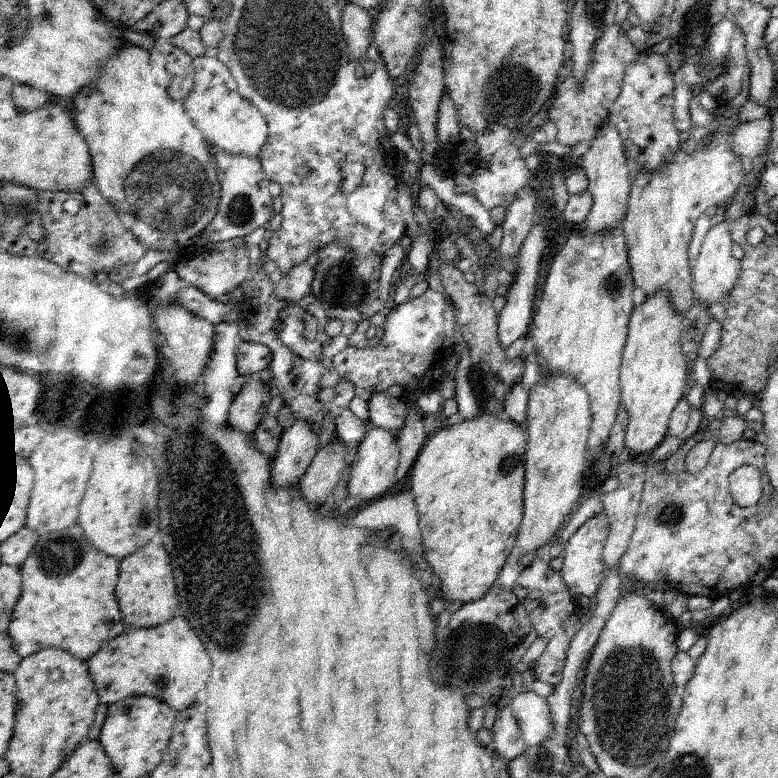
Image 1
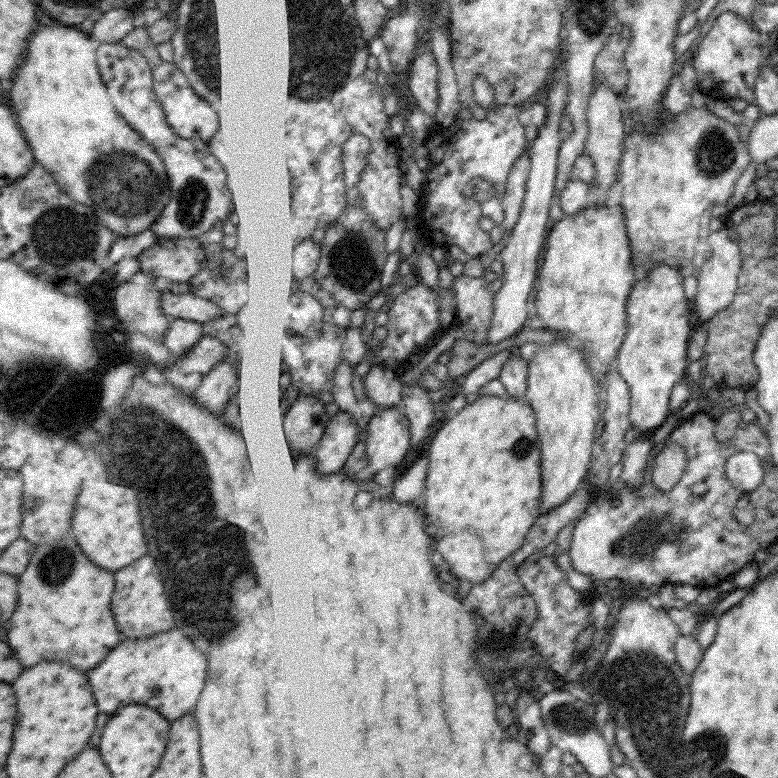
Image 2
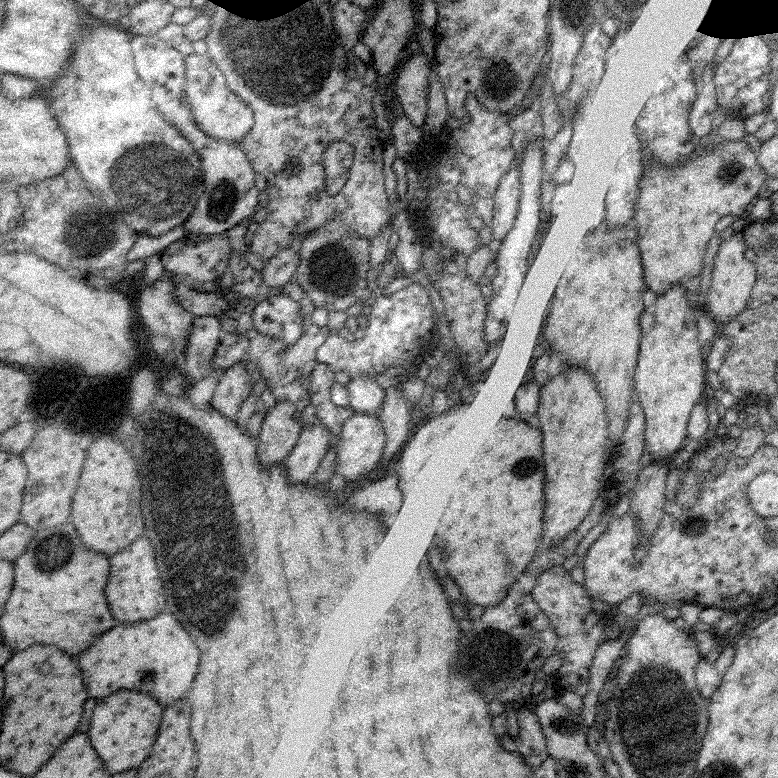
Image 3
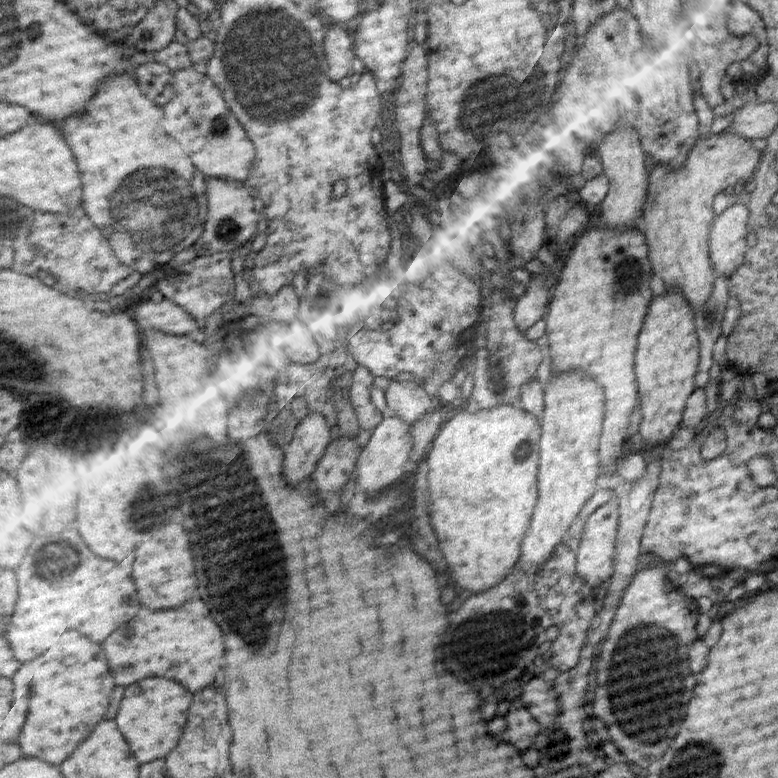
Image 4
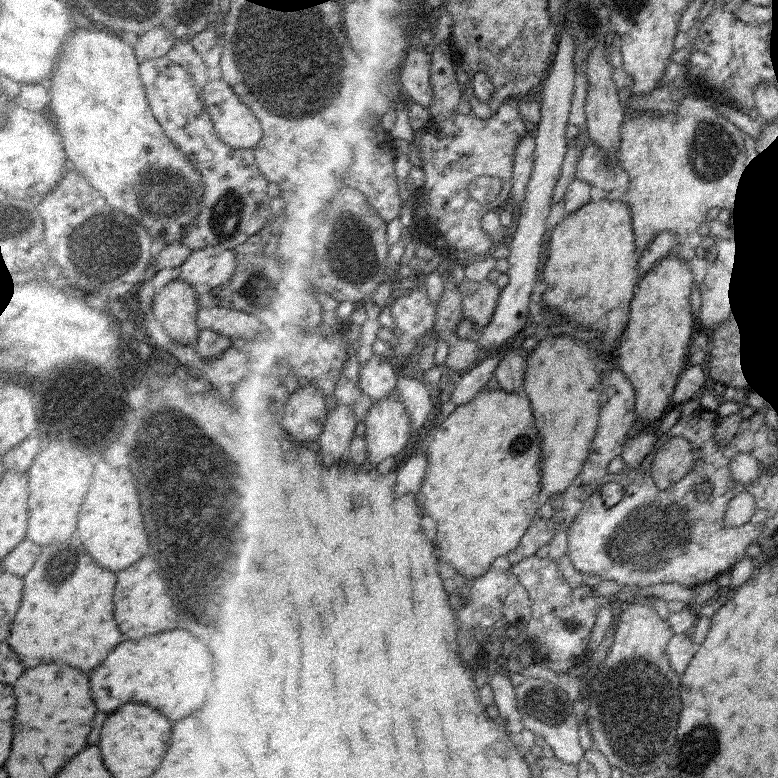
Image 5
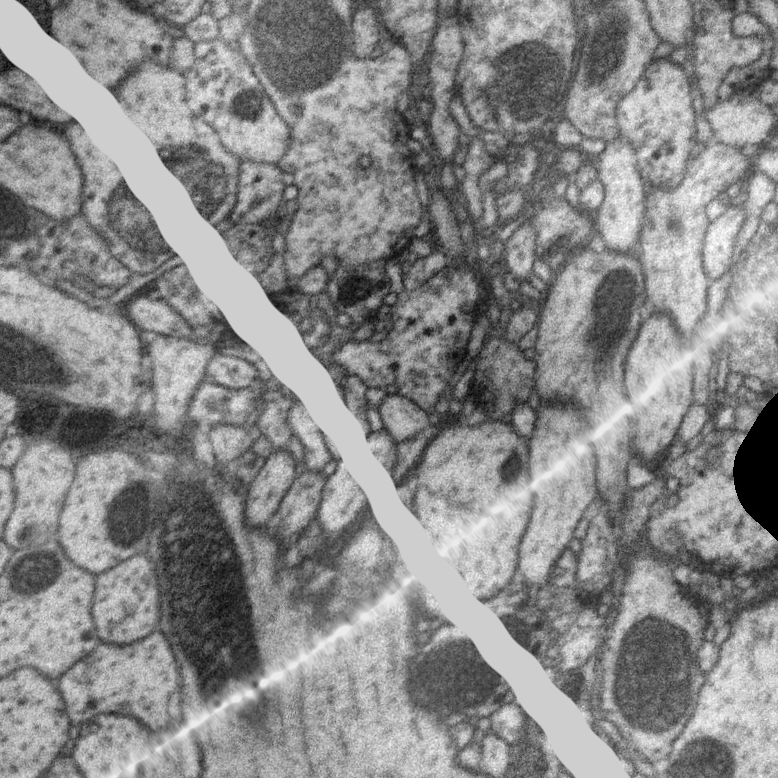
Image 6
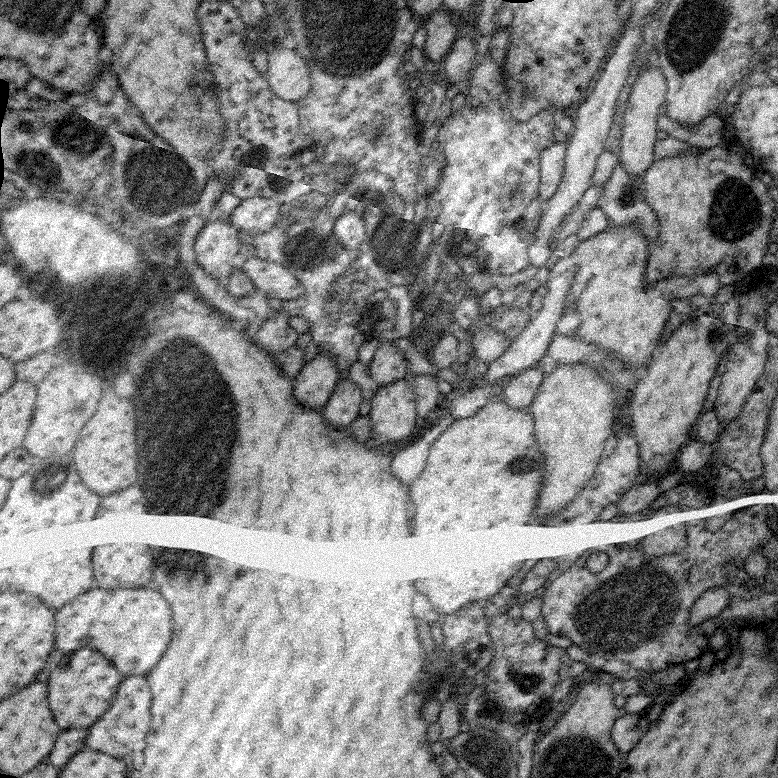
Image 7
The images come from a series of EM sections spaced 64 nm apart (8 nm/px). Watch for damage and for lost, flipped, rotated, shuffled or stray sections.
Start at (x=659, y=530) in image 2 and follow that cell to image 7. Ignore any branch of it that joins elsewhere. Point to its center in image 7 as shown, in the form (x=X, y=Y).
(x=631, y=611)

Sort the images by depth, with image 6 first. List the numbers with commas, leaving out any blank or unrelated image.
6, 4, 1, 3, 2, 5, 7

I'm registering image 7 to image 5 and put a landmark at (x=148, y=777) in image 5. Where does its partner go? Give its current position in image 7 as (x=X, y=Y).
(x=89, y=724)

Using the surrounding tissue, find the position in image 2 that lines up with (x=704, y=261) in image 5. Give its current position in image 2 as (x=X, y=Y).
(x=701, y=262)

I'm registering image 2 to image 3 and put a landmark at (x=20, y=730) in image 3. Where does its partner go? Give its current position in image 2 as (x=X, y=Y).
(x=31, y=744)

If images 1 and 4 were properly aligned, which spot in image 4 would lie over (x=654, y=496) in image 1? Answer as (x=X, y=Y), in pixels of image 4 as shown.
(x=670, y=480)

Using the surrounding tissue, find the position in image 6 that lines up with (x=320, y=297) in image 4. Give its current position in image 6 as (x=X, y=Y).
(x=347, y=267)

